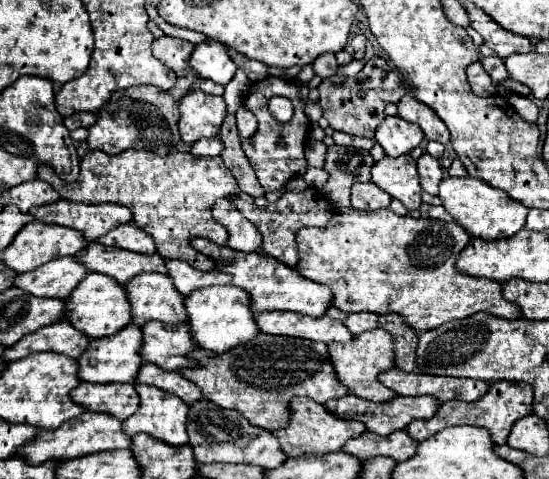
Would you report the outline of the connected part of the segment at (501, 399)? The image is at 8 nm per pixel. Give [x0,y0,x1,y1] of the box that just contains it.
[413,381,533,445]

